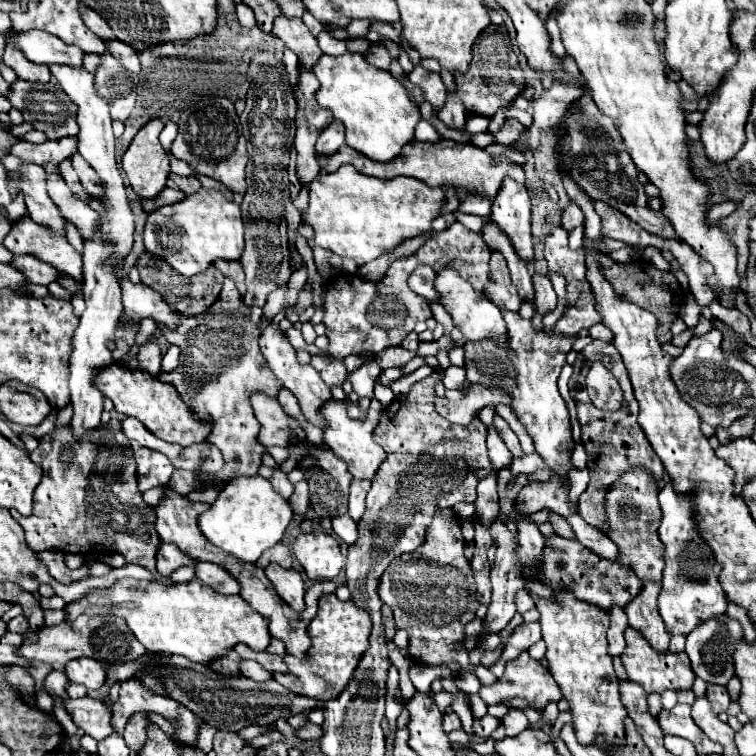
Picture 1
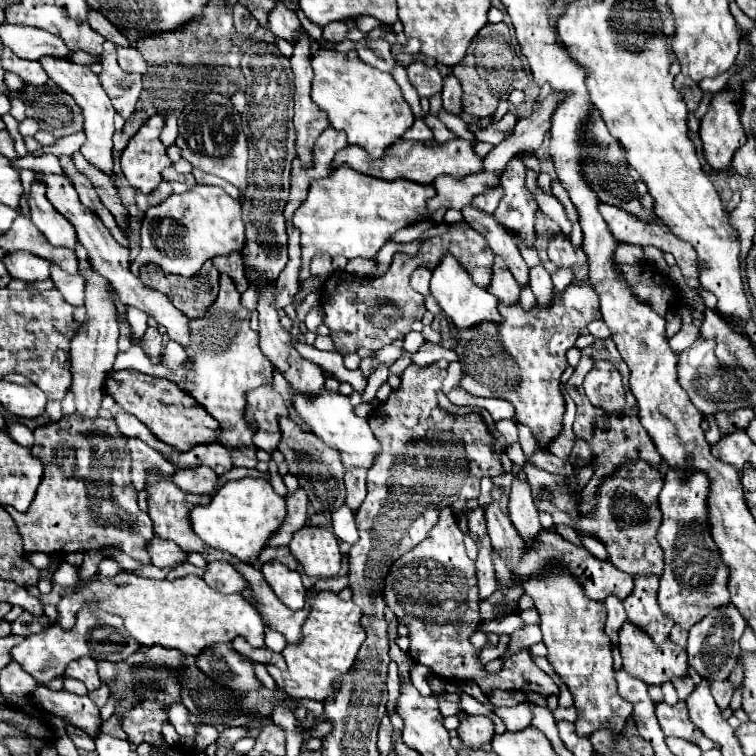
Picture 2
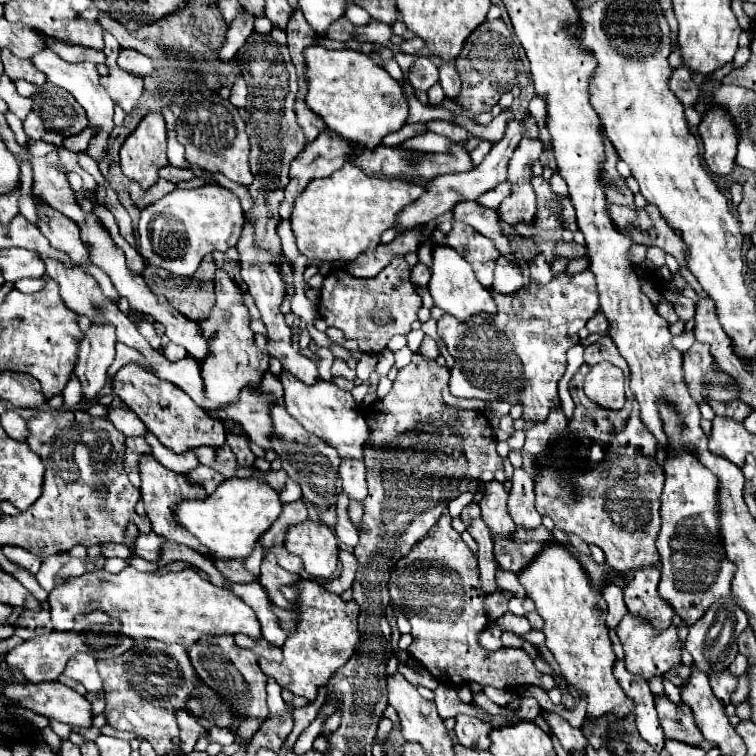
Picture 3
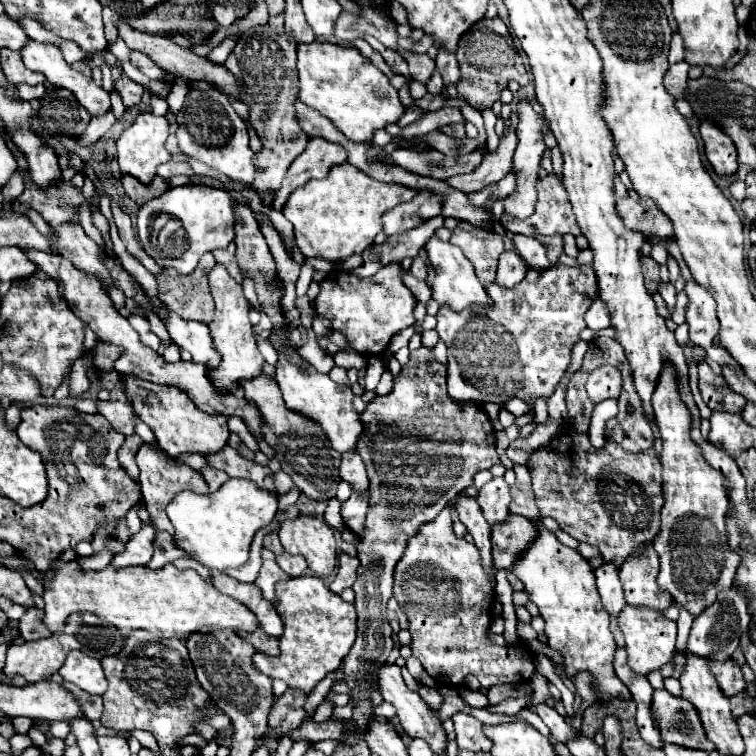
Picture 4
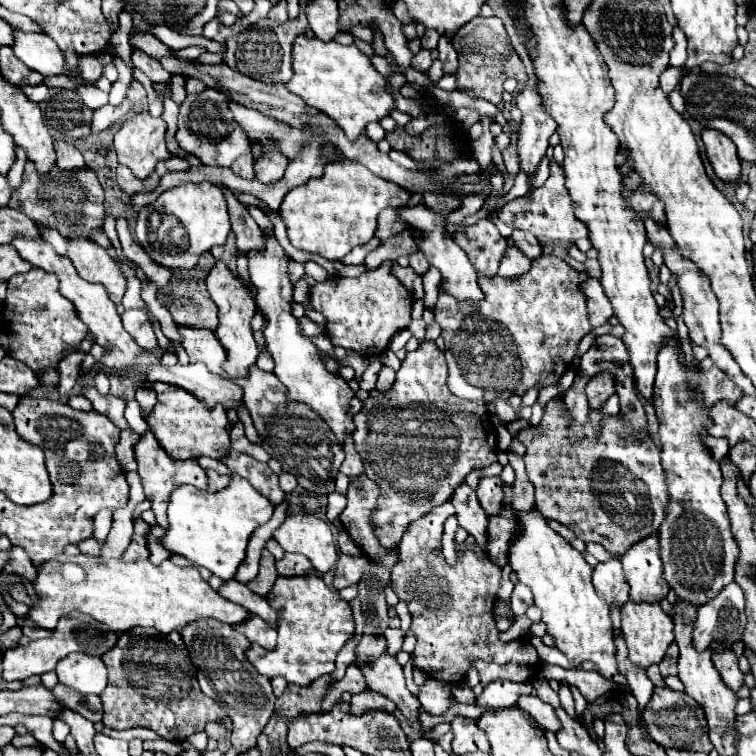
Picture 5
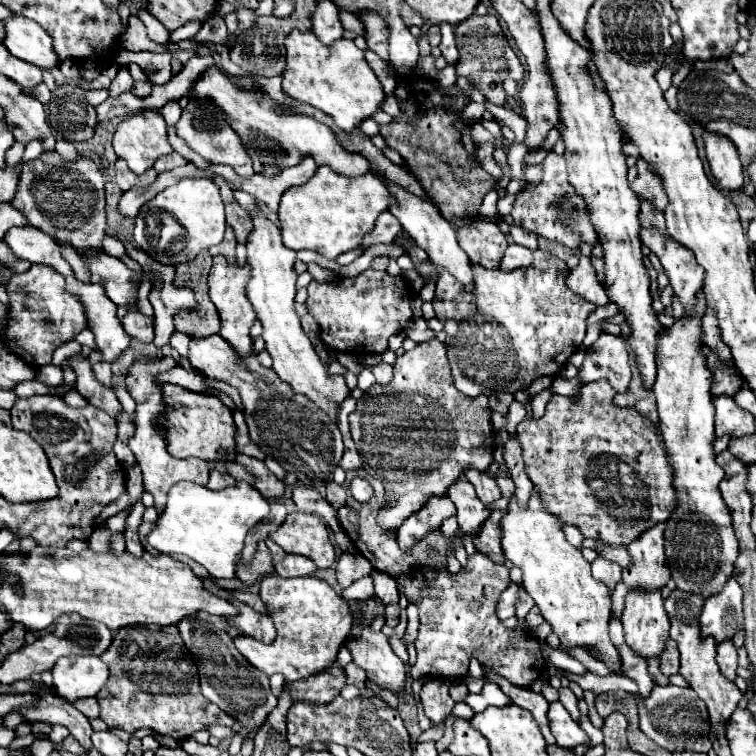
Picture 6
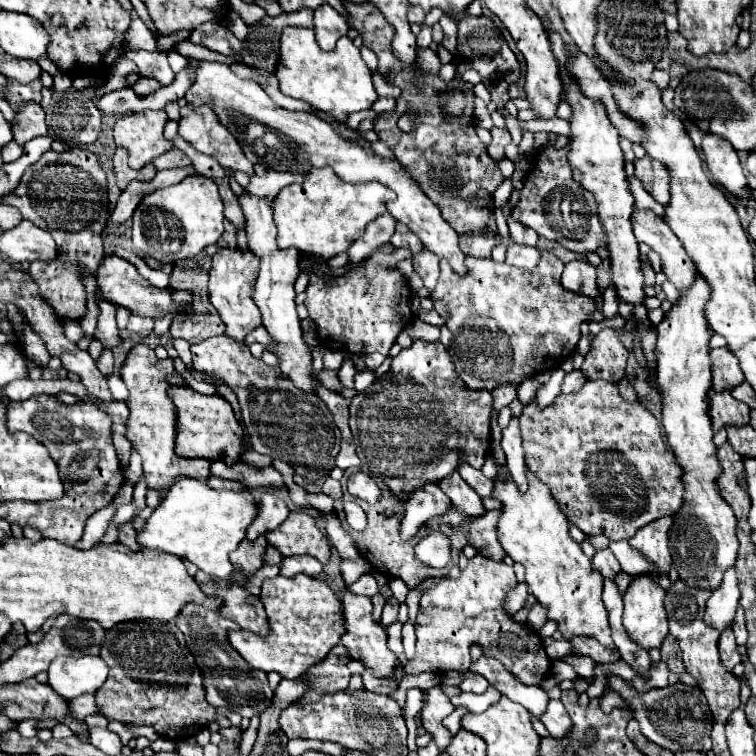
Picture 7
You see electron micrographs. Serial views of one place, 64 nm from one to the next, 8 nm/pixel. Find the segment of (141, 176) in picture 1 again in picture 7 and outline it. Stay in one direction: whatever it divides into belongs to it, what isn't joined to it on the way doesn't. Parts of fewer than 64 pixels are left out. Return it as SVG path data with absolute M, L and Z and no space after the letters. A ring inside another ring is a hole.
M144 110L118 116L114 124L114 140L128 150L130 168L142 168L174 146L162 134L166 122L168 114L164 110Z

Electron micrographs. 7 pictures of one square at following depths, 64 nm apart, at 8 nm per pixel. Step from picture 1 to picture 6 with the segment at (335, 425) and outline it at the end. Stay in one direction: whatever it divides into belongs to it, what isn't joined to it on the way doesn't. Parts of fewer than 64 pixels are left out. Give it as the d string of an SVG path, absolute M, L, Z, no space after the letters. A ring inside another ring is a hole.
M256 206L254 212L250 212L254 230L248 236L248 264L252 268L250 282L248 282L248 298L252 300L252 306L256 308L258 320L264 326L262 338L266 342L266 350L270 352L274 360L274 372L288 382L298 394L308 396L316 406L320 406L332 422L336 422L336 406L348 396L348 386L342 376L330 376L326 370L326 364L320 362L312 342L304 334L300 326L300 318L294 310L294 296L296 296L296 252L286 248L280 240L278 226L268 220L268 216Z

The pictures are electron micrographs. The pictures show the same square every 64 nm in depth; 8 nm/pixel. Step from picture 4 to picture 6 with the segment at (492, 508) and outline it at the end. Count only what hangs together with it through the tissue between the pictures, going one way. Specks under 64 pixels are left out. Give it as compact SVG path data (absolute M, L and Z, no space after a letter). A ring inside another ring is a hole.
M468 470L468 472L464 472L464 478L476 488L478 498L480 498L486 506L490 506L494 500L500 498L500 488L496 486L494 478L488 478L484 472Z

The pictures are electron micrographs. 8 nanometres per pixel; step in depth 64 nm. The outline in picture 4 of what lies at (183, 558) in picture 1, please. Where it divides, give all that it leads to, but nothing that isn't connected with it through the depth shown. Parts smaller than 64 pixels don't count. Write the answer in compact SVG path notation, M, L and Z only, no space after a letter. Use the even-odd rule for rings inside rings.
M142 524L140 532L130 538L124 552L112 558L114 566L132 566L146 564L152 558L152 540L156 536L156 528L150 524Z

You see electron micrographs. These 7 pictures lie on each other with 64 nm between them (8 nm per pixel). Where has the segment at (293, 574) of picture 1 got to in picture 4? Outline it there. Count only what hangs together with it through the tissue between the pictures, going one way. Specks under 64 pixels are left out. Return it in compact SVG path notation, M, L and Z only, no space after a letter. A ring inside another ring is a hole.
M262 550L262 558L264 558L264 564L262 564L262 570L258 574L258 578L254 580L254 584L260 588L262 596L270 602L274 602L274 584L278 580L286 580L288 576L284 572L280 572L276 560L274 560L274 554L270 550Z

